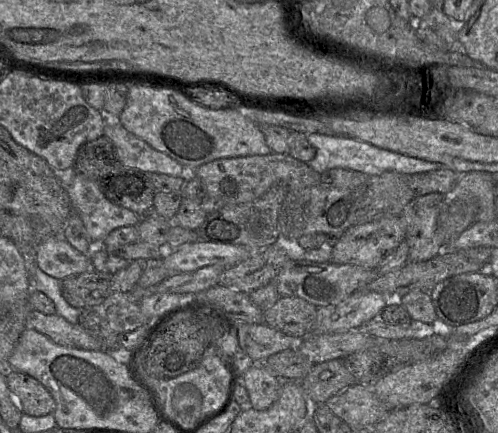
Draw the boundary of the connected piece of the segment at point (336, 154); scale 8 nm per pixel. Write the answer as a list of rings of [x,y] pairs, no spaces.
[[[308,133],[306,137],[308,142],[316,148],[316,155],[308,162],[308,165],[318,173],[324,173],[333,168],[344,168],[359,171],[369,176],[377,176],[385,171],[395,171],[404,175],[412,175],[445,167],[438,162],[427,161],[379,148],[368,142],[349,137],[331,136],[320,133]]]

